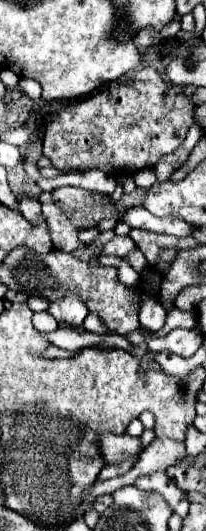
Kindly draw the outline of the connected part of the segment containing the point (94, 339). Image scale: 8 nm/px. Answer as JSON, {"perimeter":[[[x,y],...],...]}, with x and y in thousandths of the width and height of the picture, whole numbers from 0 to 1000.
{"perimeter":[[[291,616],[243,629],[214,629],[223,640],[243,640],[243,648],[262,648],[282,655],[379,661],[427,652],[495,650],[495,633],[447,625],[408,623],[403,627],[345,616]]]}

